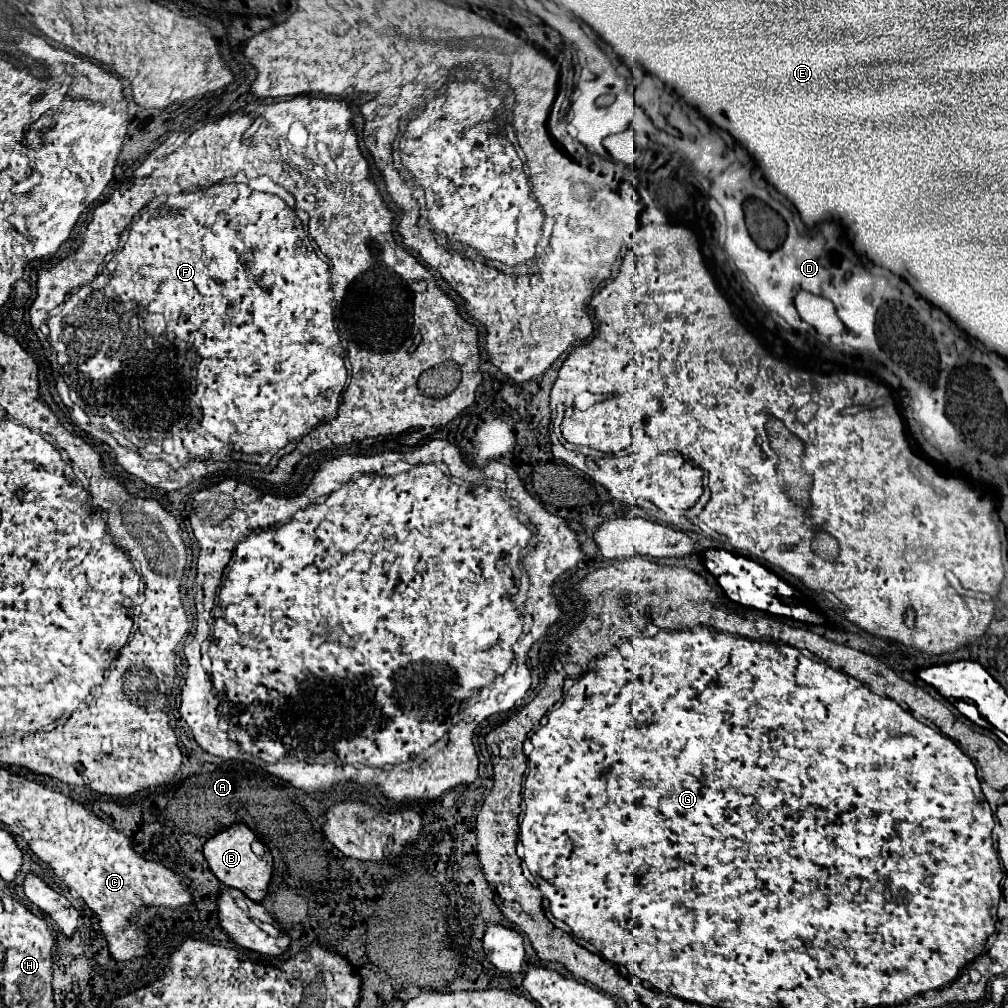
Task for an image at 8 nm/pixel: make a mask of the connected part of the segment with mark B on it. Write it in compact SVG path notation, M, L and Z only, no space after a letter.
M232 825L230 829L218 833L210 841L206 841L204 857L206 857L212 873L218 877L220 883L224 883L226 887L232 887L232 889L240 889L252 901L262 903L266 899L266 895L268 895L272 869L264 859L260 859L258 855L252 853L250 845L254 841L256 841L256 835L246 825Z

